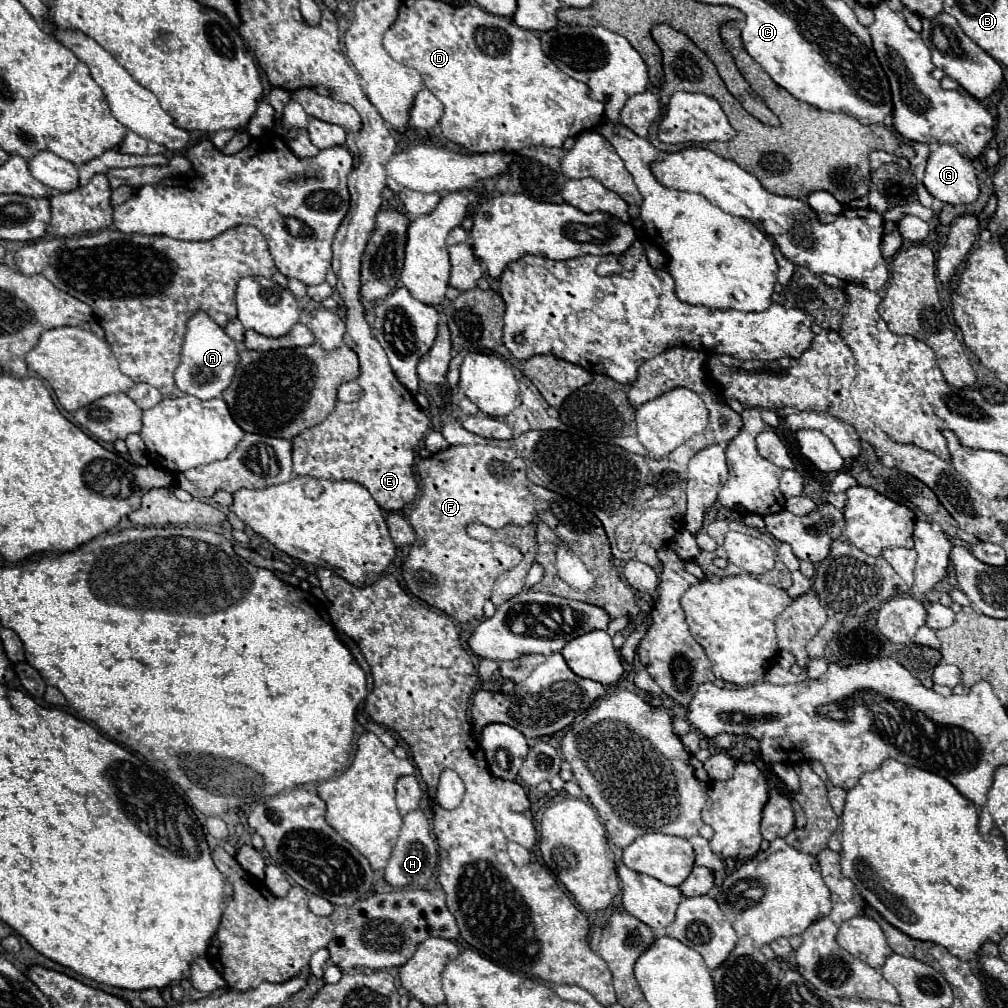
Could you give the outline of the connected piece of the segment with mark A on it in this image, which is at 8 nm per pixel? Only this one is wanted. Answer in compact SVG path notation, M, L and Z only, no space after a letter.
M198 310L186 324L180 366L174 372L176 386L180 392L196 396L200 400L220 398L220 394L230 386L234 370L238 364L236 342L202 310Z

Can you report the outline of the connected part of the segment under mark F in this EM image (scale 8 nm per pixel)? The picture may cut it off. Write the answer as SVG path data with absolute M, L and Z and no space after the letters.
M490 444L476 446L448 446L442 452L432 454L426 460L418 460L420 498L410 514L410 524L416 532L416 540L410 546L408 558L402 566L402 578L406 588L420 598L452 616L456 622L474 624L484 620L482 606L492 594L494 580L514 568L522 554L504 542L482 542L466 532L468 524L480 522L488 528L502 528L510 522L528 524L534 522L538 532L548 532L548 542L558 546L556 568L558 576L576 590L590 590L594 576L572 554L560 538L544 526L534 508L530 484L526 478L526 464L512 448L498 448Z

